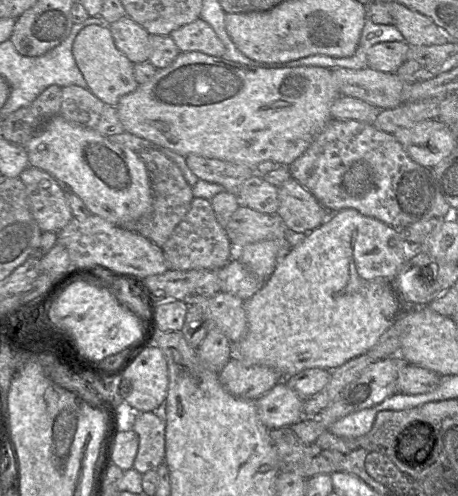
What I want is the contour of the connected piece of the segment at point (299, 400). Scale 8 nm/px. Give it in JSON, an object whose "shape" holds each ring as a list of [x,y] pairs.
{"shape":[[[283,380],[256,400],[259,418],[269,430],[300,421],[304,418],[303,406],[304,399]]]}

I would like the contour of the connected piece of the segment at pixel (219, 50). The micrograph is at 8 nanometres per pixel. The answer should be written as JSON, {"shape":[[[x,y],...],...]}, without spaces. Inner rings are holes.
{"shape":[[[204,20],[186,24],[169,35],[180,52],[202,52],[213,57],[225,58],[225,46],[212,27]]]}

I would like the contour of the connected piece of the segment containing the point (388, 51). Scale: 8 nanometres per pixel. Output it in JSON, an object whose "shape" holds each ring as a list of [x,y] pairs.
{"shape":[[[405,41],[378,43],[368,51],[367,67],[384,73],[395,73],[406,60],[409,46]]]}

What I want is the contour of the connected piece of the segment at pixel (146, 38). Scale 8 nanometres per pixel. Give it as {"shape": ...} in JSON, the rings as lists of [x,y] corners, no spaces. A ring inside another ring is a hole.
{"shape":[[[129,16],[109,25],[114,43],[133,64],[149,60],[150,34]]]}

